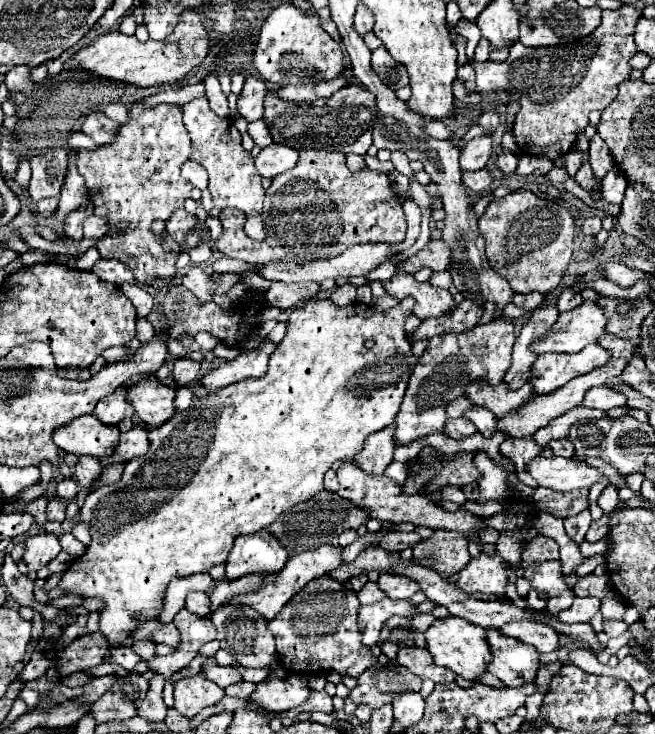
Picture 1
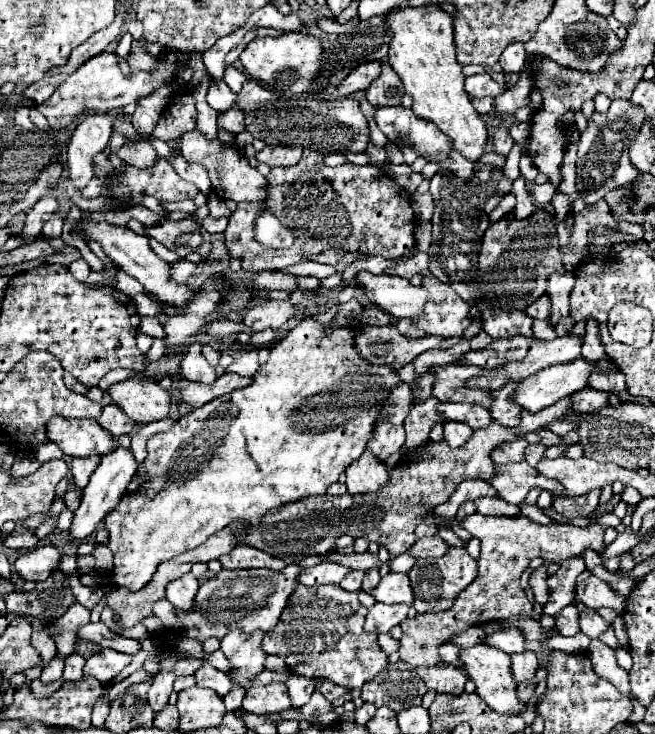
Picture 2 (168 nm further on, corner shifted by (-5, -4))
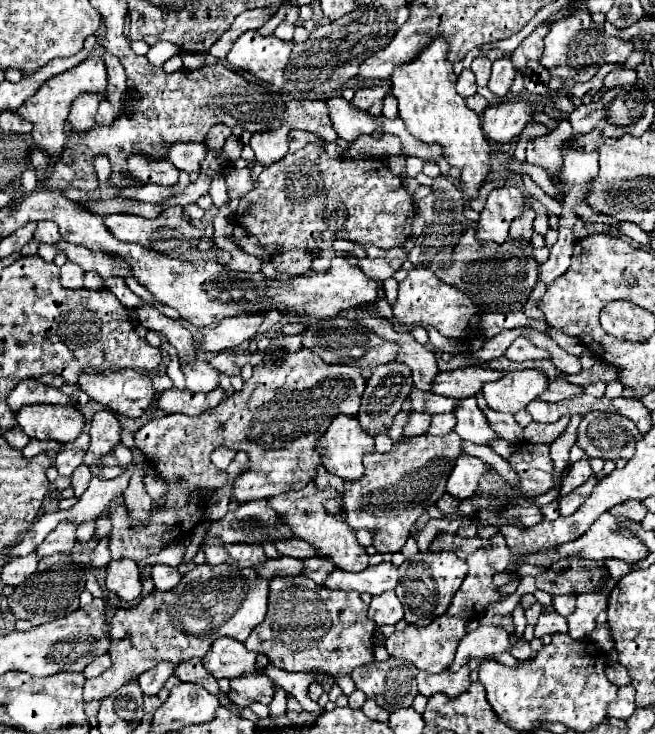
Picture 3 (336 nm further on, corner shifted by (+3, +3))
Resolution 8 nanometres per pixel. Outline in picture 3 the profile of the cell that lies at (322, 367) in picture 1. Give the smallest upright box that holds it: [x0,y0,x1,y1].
[109,348,365,562]

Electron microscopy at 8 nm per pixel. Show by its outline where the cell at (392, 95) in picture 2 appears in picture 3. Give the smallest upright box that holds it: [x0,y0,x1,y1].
[351,84,389,116]

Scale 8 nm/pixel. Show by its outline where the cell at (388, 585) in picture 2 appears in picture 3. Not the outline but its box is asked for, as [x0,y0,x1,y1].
[323,562,397,596]

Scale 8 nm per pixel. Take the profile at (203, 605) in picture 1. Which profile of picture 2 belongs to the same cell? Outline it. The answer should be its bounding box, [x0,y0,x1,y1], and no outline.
[167,573,199,611]

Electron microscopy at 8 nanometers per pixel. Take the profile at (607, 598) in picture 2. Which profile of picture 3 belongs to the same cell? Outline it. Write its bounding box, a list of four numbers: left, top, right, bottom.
[567,592,607,638]

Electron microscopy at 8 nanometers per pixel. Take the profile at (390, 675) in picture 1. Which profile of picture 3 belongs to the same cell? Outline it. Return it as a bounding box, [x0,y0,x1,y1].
[353,658,419,710]

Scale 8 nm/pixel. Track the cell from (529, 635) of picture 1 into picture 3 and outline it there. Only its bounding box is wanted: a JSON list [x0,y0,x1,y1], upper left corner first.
[449,626,509,672]

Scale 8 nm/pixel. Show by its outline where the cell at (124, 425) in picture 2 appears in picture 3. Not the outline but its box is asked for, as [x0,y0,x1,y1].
[83,410,121,476]

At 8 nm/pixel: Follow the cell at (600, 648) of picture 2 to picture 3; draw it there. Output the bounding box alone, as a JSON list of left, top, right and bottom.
[609,684,636,718]

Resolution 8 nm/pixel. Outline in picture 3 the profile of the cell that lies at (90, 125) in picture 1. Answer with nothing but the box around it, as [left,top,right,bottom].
[129,156,179,186]

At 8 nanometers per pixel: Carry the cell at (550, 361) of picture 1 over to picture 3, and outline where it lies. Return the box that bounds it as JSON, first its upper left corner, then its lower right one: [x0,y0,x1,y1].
[481,370,547,414]

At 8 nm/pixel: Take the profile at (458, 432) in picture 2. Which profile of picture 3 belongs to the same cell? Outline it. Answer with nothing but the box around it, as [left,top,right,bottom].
[429,414,455,436]

